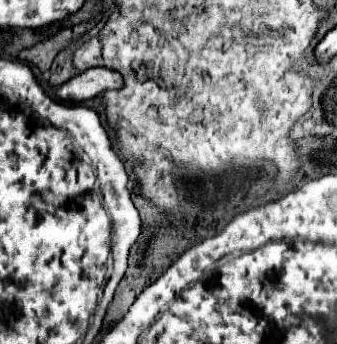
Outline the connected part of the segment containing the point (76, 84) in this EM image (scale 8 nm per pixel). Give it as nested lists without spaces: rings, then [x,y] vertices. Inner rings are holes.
[[[89,68],[69,82],[59,86],[57,96],[69,104],[77,104],[103,94],[103,90],[119,90],[123,86],[123,76],[109,68]]]

